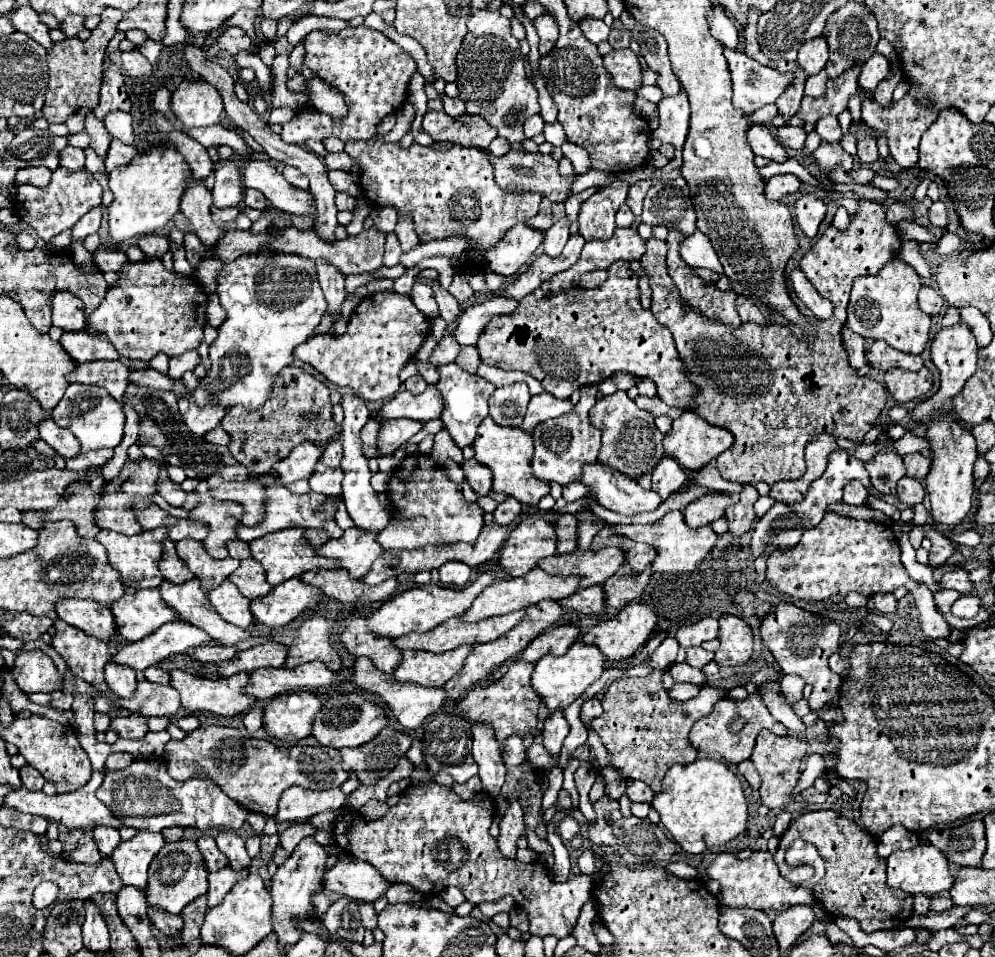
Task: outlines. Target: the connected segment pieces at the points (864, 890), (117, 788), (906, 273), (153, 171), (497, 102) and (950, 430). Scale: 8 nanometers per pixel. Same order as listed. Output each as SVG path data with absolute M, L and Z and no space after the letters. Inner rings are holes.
M818 810L792 820L778 848L788 848L796 838L812 842L826 864L826 876L816 898L824 904L828 914L856 918L866 934L906 926L912 916L914 896L886 886L886 860L878 856L876 840L866 830L834 810Z
M164 758L134 760L124 770L106 772L96 796L120 818L124 826L132 826L136 830L160 832L168 826L238 830L248 816L248 810L244 810L244 806L236 806L236 802L232 802L232 798L228 798L228 794L224 794L210 778L194 778L192 782L172 780Z
M894 258L890 266L880 270L880 274L858 276L852 286L846 328L864 338L886 340L890 346L902 352L920 354L928 342L930 332L930 316L924 314L916 302L916 294L920 288L920 276L900 258Z
M172 146L152 148L146 154L136 156L124 170L112 170L108 174L110 190L114 194L114 200L108 206L108 226L112 240L122 244L124 240L130 240L138 234L144 236L164 228L178 212L188 174L188 164L184 158L180 158L180 154L176 154L176 150L172 150Z
M478 10L476 14L472 14L468 20L468 34L456 56L456 64L458 64L456 82L458 82L458 92L460 92L458 98L464 102L466 112L482 116L490 126L496 128L498 136L510 140L512 144L524 140L524 134L522 134L524 118L540 114L540 104L538 104L536 88L528 82L524 74L524 58L520 54L518 40L510 34L510 20L504 18L500 12L492 12L492 10Z
M940 416L932 420L926 438L932 442L932 470L926 478L926 492L930 496L932 504L932 516L942 528L954 530L962 524L966 514L970 512L970 500L974 492L974 474L972 474L972 464L978 456L976 452L976 442L974 436L960 428L960 424L954 424L950 416Z

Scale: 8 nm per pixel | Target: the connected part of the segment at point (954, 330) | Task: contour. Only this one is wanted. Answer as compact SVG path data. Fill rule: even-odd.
M958 322L958 324L950 326L950 328L942 328L942 330L936 334L936 338L934 338L934 342L932 342L932 362L934 362L936 368L940 370L940 388L938 388L938 392L936 392L934 396L930 396L928 400L916 404L916 408L912 410L912 420L914 420L916 424L922 424L924 418L932 418L932 414L934 414L936 410L940 410L950 398L954 398L954 396L964 388L966 380L968 380L968 378L974 374L974 370L976 370L976 348L978 348L978 346L976 346L976 340L974 340L972 332L970 332L968 326L962 324L962 322Z

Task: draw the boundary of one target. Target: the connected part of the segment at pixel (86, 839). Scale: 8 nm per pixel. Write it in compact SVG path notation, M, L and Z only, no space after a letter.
M86 832L86 834L80 838L76 850L70 852L68 860L72 860L72 862L82 862L82 864L98 864L98 862L102 860L102 856L100 856L100 852L96 850L96 844L94 844L90 832Z

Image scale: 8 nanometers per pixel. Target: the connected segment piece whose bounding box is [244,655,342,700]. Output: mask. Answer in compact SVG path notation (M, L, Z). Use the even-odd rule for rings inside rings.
M288 655L286 668L260 668L250 674L250 684L244 688L246 694L252 694L260 700L268 700L280 696L284 692L296 688L320 688L330 686L336 680L336 672L342 668L342 661L338 664L326 662L302 662L301 657Z

